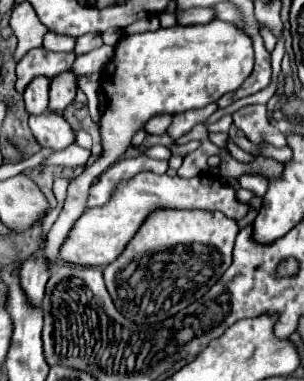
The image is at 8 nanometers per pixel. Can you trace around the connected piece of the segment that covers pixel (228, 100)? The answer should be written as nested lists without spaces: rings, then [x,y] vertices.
[[[255,39],[253,41],[253,49],[255,49],[255,69],[253,69],[253,73],[249,75],[249,79],[245,79],[245,83],[237,91],[227,93],[225,97],[221,97],[217,101],[217,105],[221,109],[231,105],[235,99],[253,95],[253,93],[269,87],[269,83],[271,83],[271,55],[265,51],[263,39]]]

